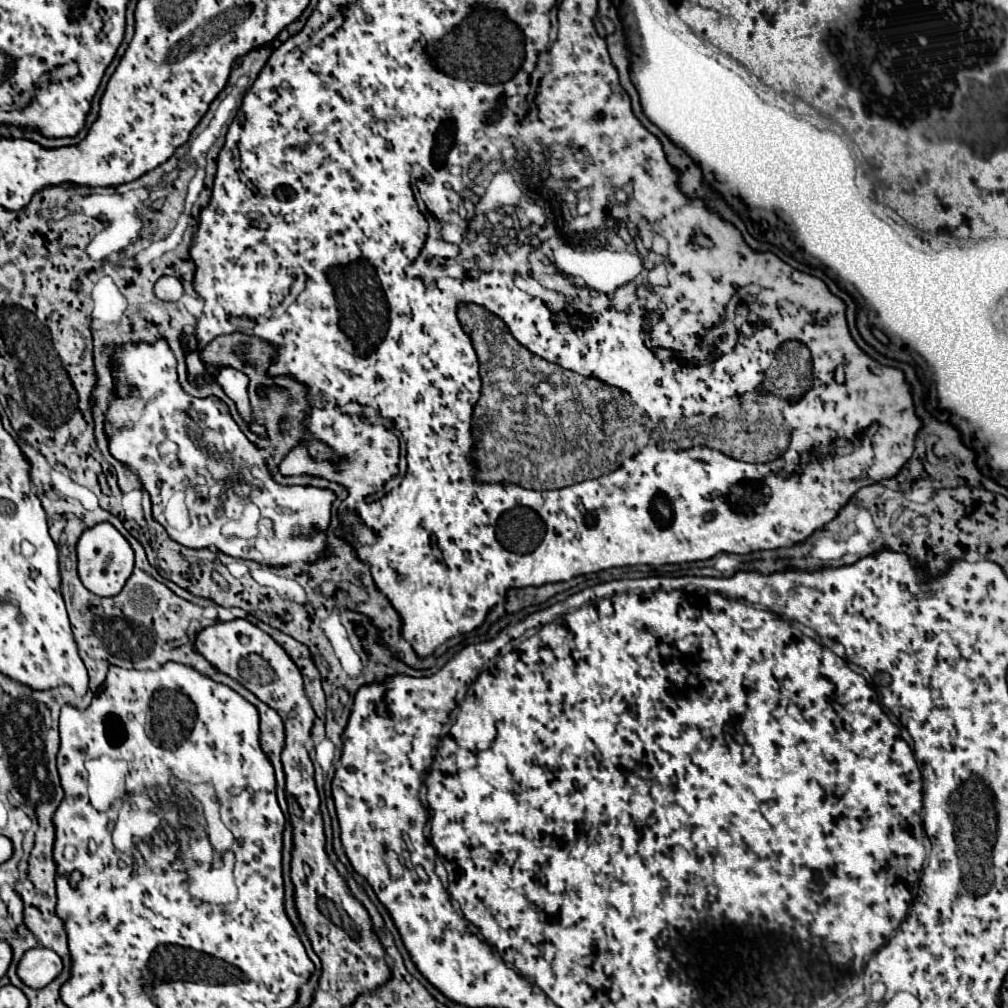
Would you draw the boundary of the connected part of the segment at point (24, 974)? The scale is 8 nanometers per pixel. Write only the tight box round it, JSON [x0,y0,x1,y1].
[18,947,64,989]

